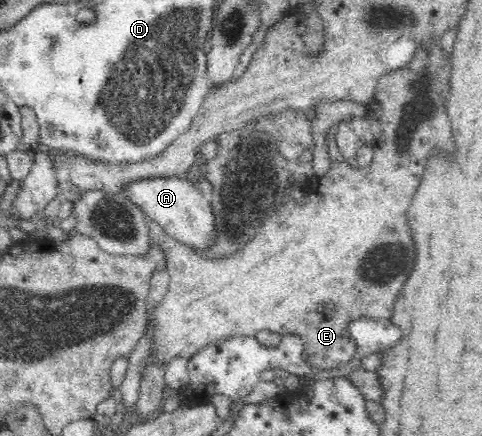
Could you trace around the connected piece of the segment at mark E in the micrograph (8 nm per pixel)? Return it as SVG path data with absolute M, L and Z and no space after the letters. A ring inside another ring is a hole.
M433 41L433 42L432 42L432 43L425 43L425 44L424 44L424 45L423 45L423 46L422 46L422 47L419 47L419 48L418 48L418 51L417 51L417 52L416 52L416 53L415 53L415 54L414 54L414 57L413 57L413 58L412 58L412 59L411 59L411 62L408 62L408 63L407 63L407 64L406 64L406 65L405 65L405 66L404 66L404 67L403 67L403 68L399 68L399 69L395 69L395 70L392 70L392 71L391 71L391 72L385 72L385 74L383 74L383 76L381 76L381 77L380 77L380 78L379 78L379 79L378 79L378 82L377 82L377 86L376 86L376 88L375 88L375 89L374 89L374 91L375 91L375 94L374 94L374 98L373 98L373 103L372 103L372 104L371 104L371 108L372 108L372 109L374 109L374 110L373 110L373 112L371 112L371 113L370 113L370 115L369 115L369 116L366 116L366 117L365 117L365 118L366 118L366 119L367 119L367 120L368 120L368 121L370 121L370 128L371 128L371 129L372 129L372 130L373 130L373 134L374 134L374 140L373 140L373 142L372 142L372 144L371 144L371 146L372 146L372 148L373 148L373 149L374 149L374 157L373 157L373 158L372 158L372 161L371 161L371 162L370 162L370 165L369 165L369 166L368 166L368 167L356 167L356 166L355 166L355 165L353 165L353 164L351 164L351 163L349 163L349 162L347 162L347 160L344 160L344 161L342 161L342 162L339 162L339 161L333 161L333 160L330 160L330 169L329 169L329 170L328 170L328 171L327 171L327 172L326 172L326 173L325 173L325 174L324 174L324 175L323 175L323 176L318 176L318 178L319 178L319 180L311 180L311 188L307 188L307 192L306 192L306 200L305 200L305 201L304 201L304 202L303 202L303 204L301 204L301 203L297 203L297 202L296 202L296 201L295 201L295 199L293 199L293 197L291 197L291 196L289 196L289 197L287 197L287 198L285 198L285 200L284 200L284 202L283 202L283 203L281 203L281 206L278 206L278 207L277 207L277 208L276 208L276 211L275 211L275 212L274 212L274 213L272 213L272 214L271 214L271 215L269 215L269 216L268 216L268 217L267 217L267 220L264 220L264 221L263 221L263 224L262 224L262 225L261 225L261 226L260 226L260 227L259 227L259 228L258 228L258 231L257 231L257 234L256 234L256 235L255 235L255 236L254 236L254 239L253 239L253 240L250 240L250 241L249 241L249 242L248 242L248 243L247 243L247 244L246 244L246 245L245 245L245 246L244 246L244 247L243 247L243 248L242 248L242 249L241 249L241 250L240 250L240 251L239 251L239 252L237 252L237 253L235 253L235 254L233 254L233 255L227 255L227 256L224 256L224 257L223 257L223 258L218 258L218 259L209 259L209 258L205 258L205 257L203 257L203 256L201 256L201 254L200 254L200 253L196 253L196 252L195 252L195 251L194 251L194 249L191 249L191 248L190 248L190 247L188 247L188 246L185 246L185 245L184 245L184 244L181 244L181 243L180 243L180 242L179 242L179 241L178 241L178 240L175 240L175 239L174 239L174 238L171 238L171 236L169 236L169 235L168 235L168 234L167 234L167 233L166 233L166 232L165 232L165 231L164 231L164 230L163 230L163 227L161 227L161 226L159 226L159 223L156 223L156 222L155 222L155 221L154 221L154 220L153 220L153 219L151 219L151 218L149 218L149 217L147 217L147 216L146 216L146 217L145 217L145 222L146 222L146 223L147 223L147 226L148 226L148 227L149 227L149 230L148 230L148 231L149 231L149 234L150 234L150 241L151 241L151 242L152 242L152 244L156 244L156 245L157 245L157 246L160 246L160 249L161 249L161 250L162 250L162 251L163 251L163 254L164 254L164 255L165 255L165 258L166 258L166 271L167 271L167 272L168 272L168 273L169 273L169 276L170 276L170 279L169 279L169 284L168 284L168 289L167 289L167 290L166 290L166 293L165 293L165 294L164 294L164 295L163 295L163 298L162 298L162 299L161 299L161 304L159 304L159 306L157 306L157 308L155 308L155 310L153 310L153 312L151 312L151 314L148 314L148 323L151 323L151 324L152 324L152 325L155 325L155 332L153 332L153 340L151 340L151 352L149 352L149 356L147 356L147 357L145 357L145 358L144 358L144 364L143 364L143 366L142 366L142 372L143 372L143 368L145 368L145 365L147 365L147 364L149 364L149 362L152 362L152 364L157 364L157 362L160 362L160 364L165 364L165 365L167 365L167 364L168 364L168 362L171 362L171 360L173 360L173 358L177 358L177 357L183 357L183 358L186 358L186 359L187 359L187 360L189 360L189 358L193 358L193 357L195 357L195 356L196 356L196 355L197 355L197 354L198 354L198 353L199 353L199 352L200 352L200 351L201 351L201 350L202 350L202 349L203 349L203 348L204 348L204 347L207 347L207 346L208 346L208 345L211 345L211 344L212 344L212 343L217 343L217 342L218 342L218 341L225 341L225 340L226 340L226 339L227 339L227 340L229 340L229 339L231 339L231 338L234 338L234 337L241 337L241 338L245 338L245 337L256 337L256 335L257 335L257 334L258 334L258 333L259 333L259 332L262 332L262 331L270 331L270 332L277 332L277 333L278 333L278 334L281 334L281 335L295 335L295 336L297 336L297 339L298 339L298 341L300 341L300 342L303 342L303 344L304 344L304 350L303 350L303 357L302 357L302 358L303 358L303 359L304 359L304 360L305 360L305 362L306 362L306 363L307 363L307 364L309 364L309 367L311 367L311 368L312 368L312 369L318 369L318 370L319 370L319 371L330 371L330 370L332 370L332 369L339 369L339 368L340 368L340 367L343 367L343 366L346 366L346 365L345 365L345 364L347 364L347 363L349 363L349 360L351 360L351 358L353 358L353 357L355 357L355 356L356 356L356 345L355 345L355 342L354 342L354 341L353 341L353 340L352 340L352 337L351 337L351 334L350 334L350 333L349 333L349 330L348 330L348 327L349 327L349 326L350 326L350 324L351 324L351 323L353 323L353 322L354 322L354 321L357 321L357 320L360 320L360 319L361 319L361 318L365 318L365 319L372 319L372 320L375 320L375 321L385 321L385 322L387 322L387 321L390 321L390 320L391 320L391 316L392 316L392 313L393 313L393 312L394 312L394 307L395 307L395 301L396 301L396 300L395 300L395 294L397 294L397 296L399 296L399 292L401 292L401 288L403 288L403 284L405 284L405 282L407 282L407 278L409 278L409 274L411 274L411 270L413 270L413 268L415 268L415 242L413 242L413 236L411 236L411 228L409 228L409 226L407 226L407 216L405 216L405 212L407 212L407 208L409 208L409 206L411 206L411 200L413 200L413 196L415 196L415 192L417 192L417 188L419 188L419 184L421 184L421 178L423 178L423 172L425 172L425 166L427 166L427 160L429 160L429 158L431 158L431 154L433 154L433 152L435 152L435 150L437 150L437 148L439 148L439 150L443 150L443 152L445 152L445 154L447 154L447 156L453 156L453 154L455 154L455 140L453 140L453 136L451 136L451 122L449 122L449 118L447 118L447 112L445 112L445 100L447 100L447 96L449 96L449 76L451 76L451 54L443 54L443 50L442 50L442 49L441 49L441 45L440 45L440 41Z

